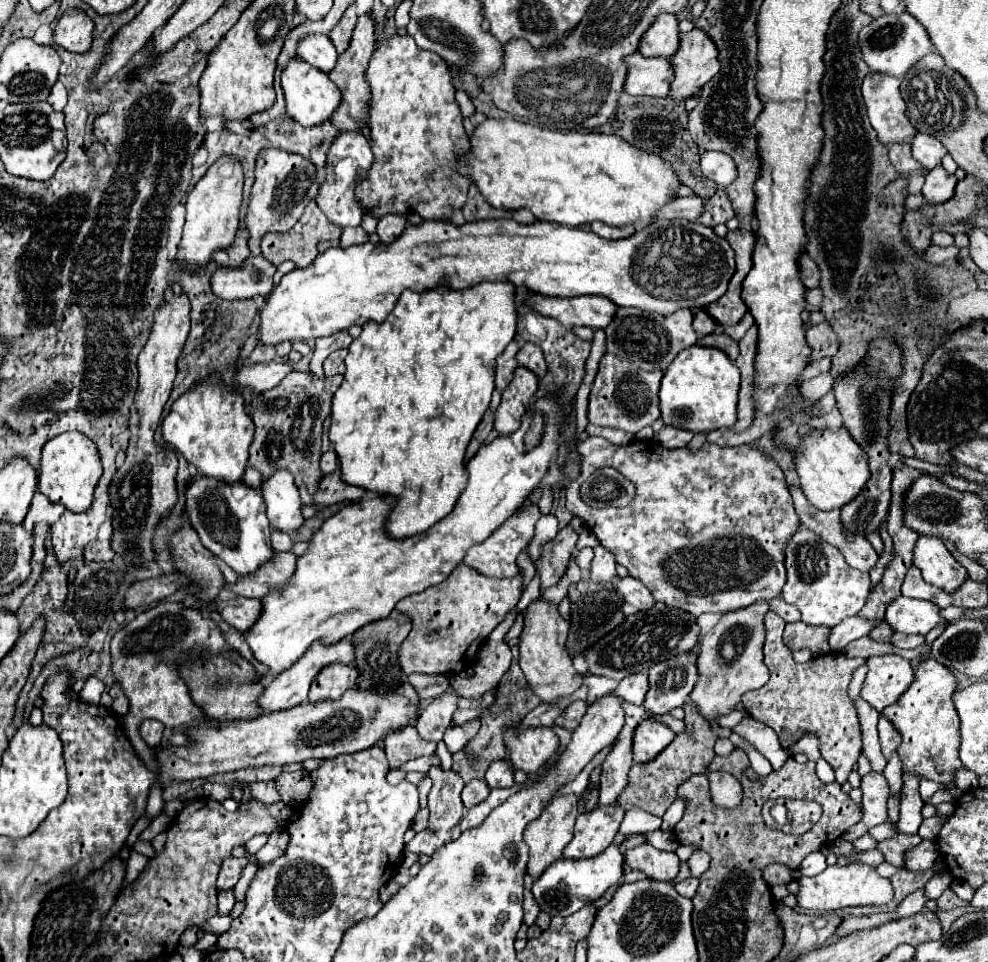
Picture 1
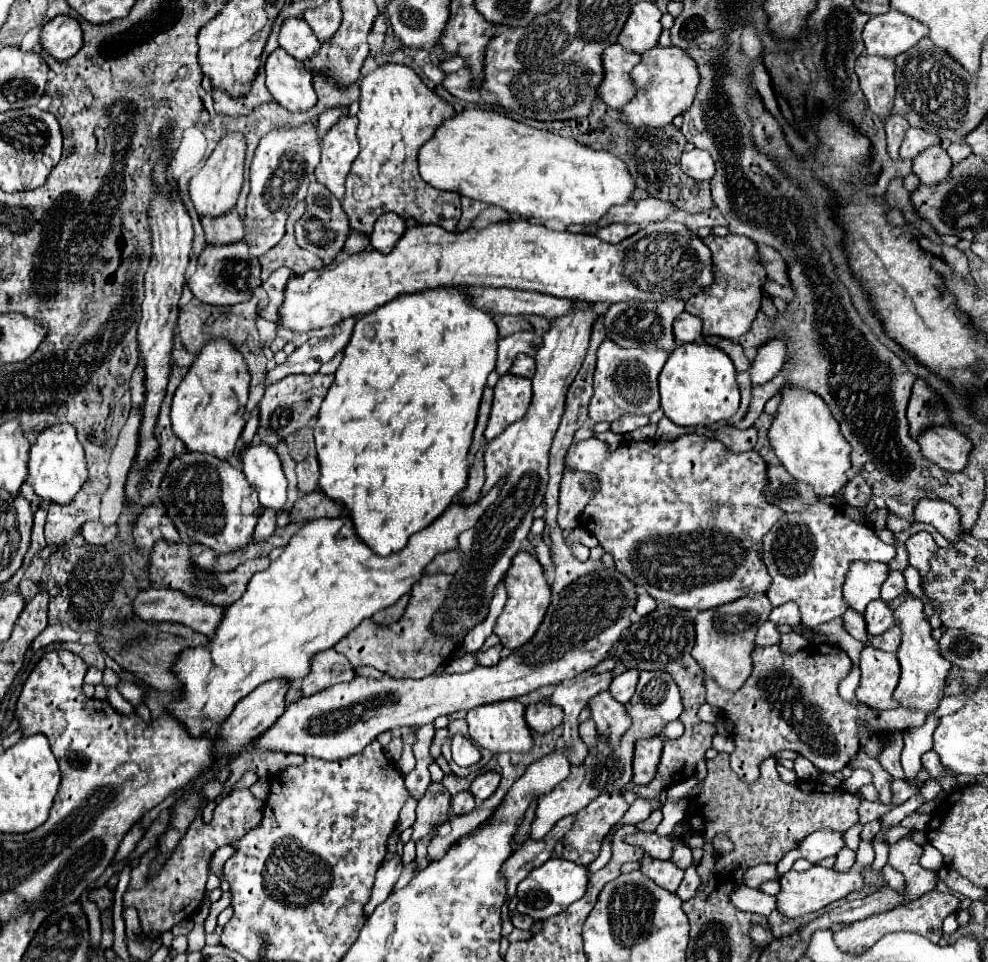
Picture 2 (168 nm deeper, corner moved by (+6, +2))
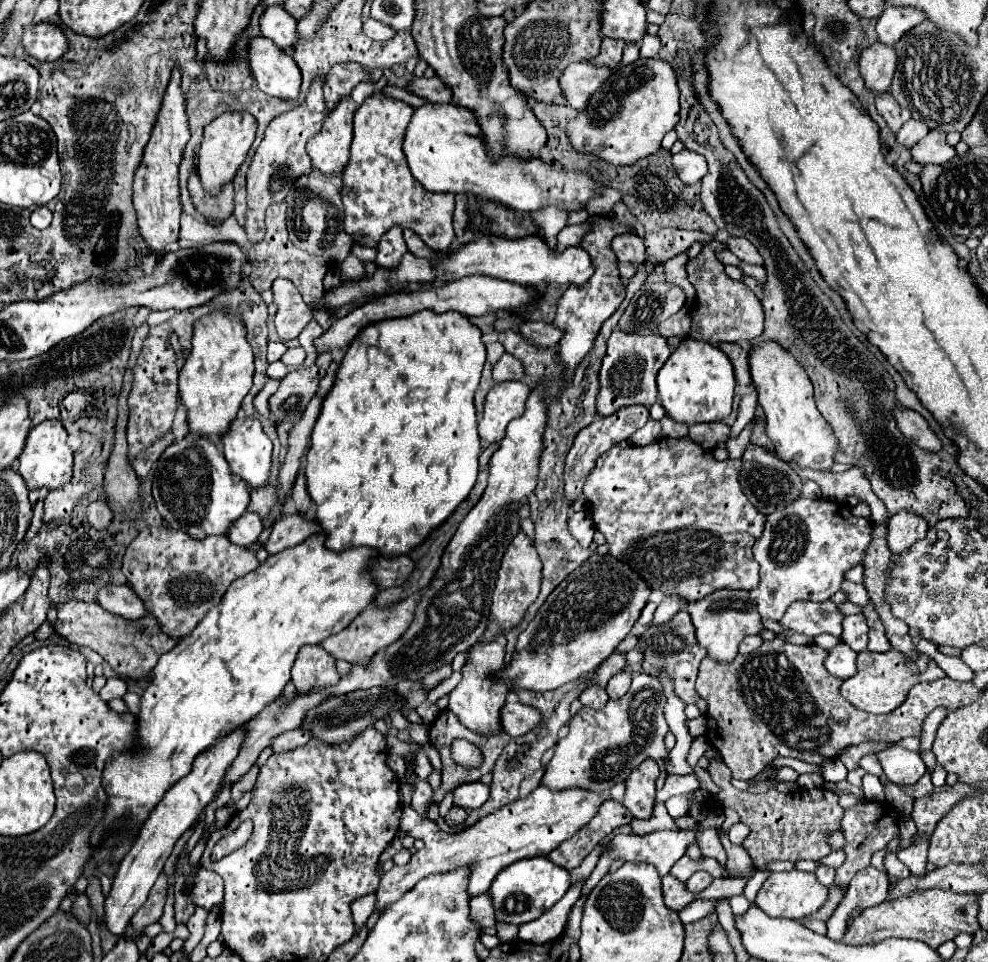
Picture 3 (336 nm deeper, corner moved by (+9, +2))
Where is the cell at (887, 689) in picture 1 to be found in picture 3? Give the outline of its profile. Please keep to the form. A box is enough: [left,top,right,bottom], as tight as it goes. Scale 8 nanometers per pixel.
[841,649,925,715]

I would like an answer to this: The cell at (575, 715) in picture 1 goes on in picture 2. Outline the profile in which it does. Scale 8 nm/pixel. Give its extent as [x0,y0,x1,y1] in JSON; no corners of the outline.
[526,701,564,733]

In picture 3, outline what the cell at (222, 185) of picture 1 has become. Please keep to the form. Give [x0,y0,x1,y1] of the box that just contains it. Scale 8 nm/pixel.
[197,113,257,195]

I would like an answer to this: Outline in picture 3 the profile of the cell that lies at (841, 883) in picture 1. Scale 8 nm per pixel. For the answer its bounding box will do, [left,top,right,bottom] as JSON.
[755,871,827,919]

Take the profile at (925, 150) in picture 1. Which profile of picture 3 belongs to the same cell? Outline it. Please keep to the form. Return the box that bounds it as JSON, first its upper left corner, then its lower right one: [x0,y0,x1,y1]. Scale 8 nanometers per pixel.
[897,119,929,147]

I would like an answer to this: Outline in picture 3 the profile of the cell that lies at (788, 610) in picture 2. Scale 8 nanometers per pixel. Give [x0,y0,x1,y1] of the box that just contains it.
[781,601,843,637]

